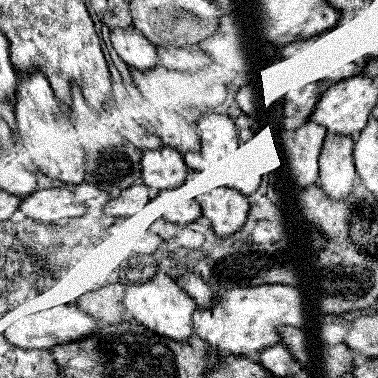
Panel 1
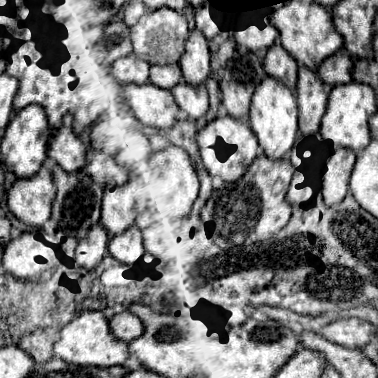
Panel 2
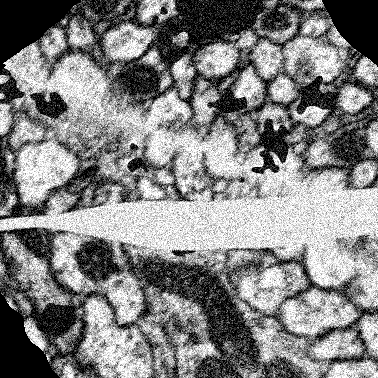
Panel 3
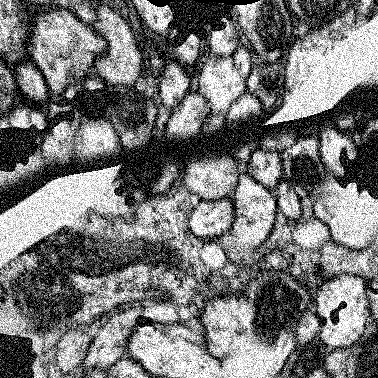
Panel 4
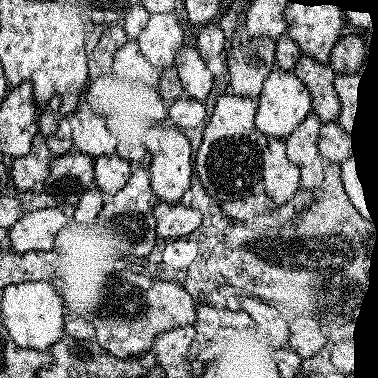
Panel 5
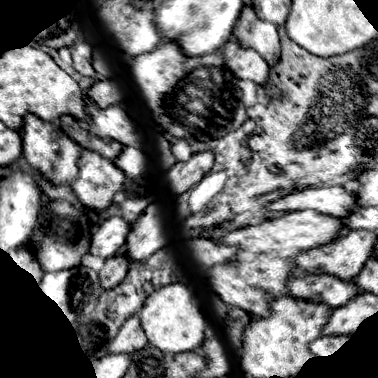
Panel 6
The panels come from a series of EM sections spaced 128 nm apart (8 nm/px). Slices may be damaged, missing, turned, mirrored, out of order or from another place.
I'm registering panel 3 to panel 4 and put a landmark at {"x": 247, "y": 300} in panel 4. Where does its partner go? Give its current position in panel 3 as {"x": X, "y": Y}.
{"x": 126, "y": 250}

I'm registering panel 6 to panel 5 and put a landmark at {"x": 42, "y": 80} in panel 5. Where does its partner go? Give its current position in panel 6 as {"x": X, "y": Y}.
{"x": 43, "y": 110}

